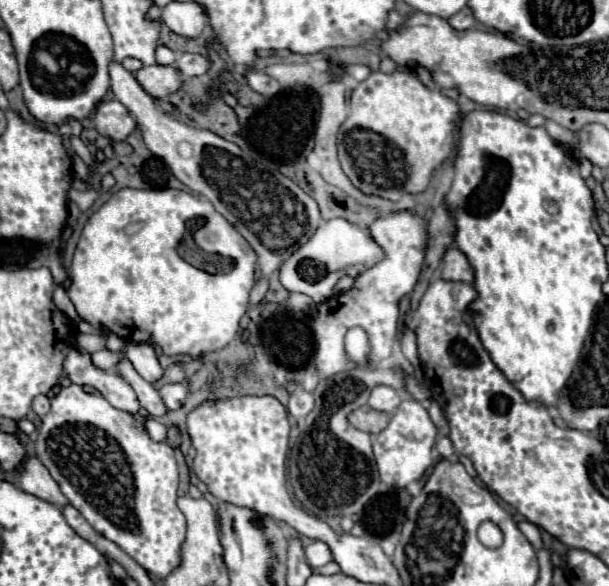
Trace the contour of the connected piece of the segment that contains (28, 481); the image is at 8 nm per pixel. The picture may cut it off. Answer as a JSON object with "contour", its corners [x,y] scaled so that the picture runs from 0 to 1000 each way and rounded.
{"contour":[[[43,782],[39,795],[33,799],[33,833],[95,867],[112,863],[108,846],[102,843],[102,836],[95,836],[95,826],[89,823],[89,816],[82,816],[82,805],[76,802],[76,795],[69,795],[69,788],[62,788],[62,782]]]}

